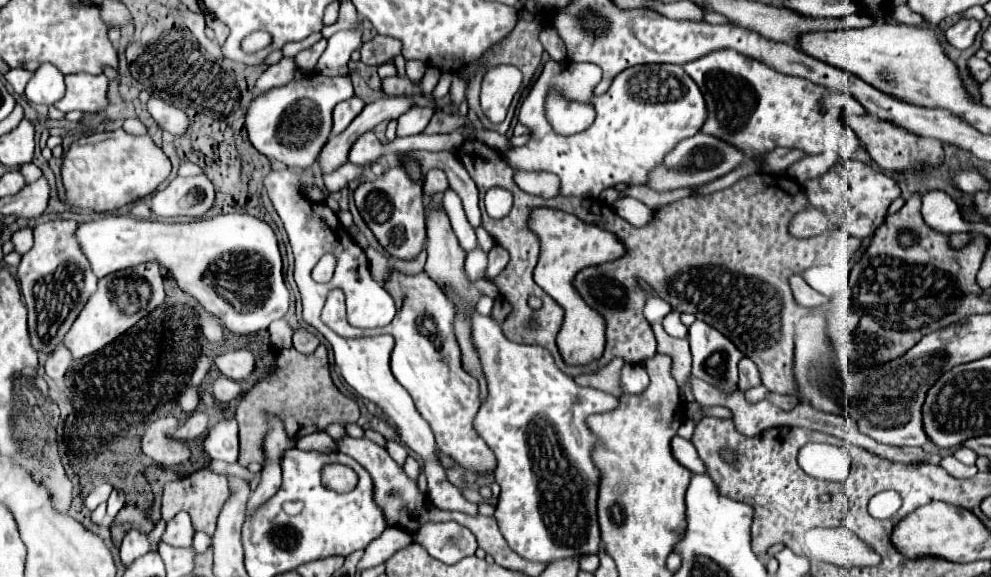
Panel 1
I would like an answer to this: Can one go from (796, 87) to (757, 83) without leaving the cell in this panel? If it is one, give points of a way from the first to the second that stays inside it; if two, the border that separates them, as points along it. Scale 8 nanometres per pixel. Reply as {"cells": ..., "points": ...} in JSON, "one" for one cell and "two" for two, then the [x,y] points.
{"cells":"one","points":[[777,87]]}

